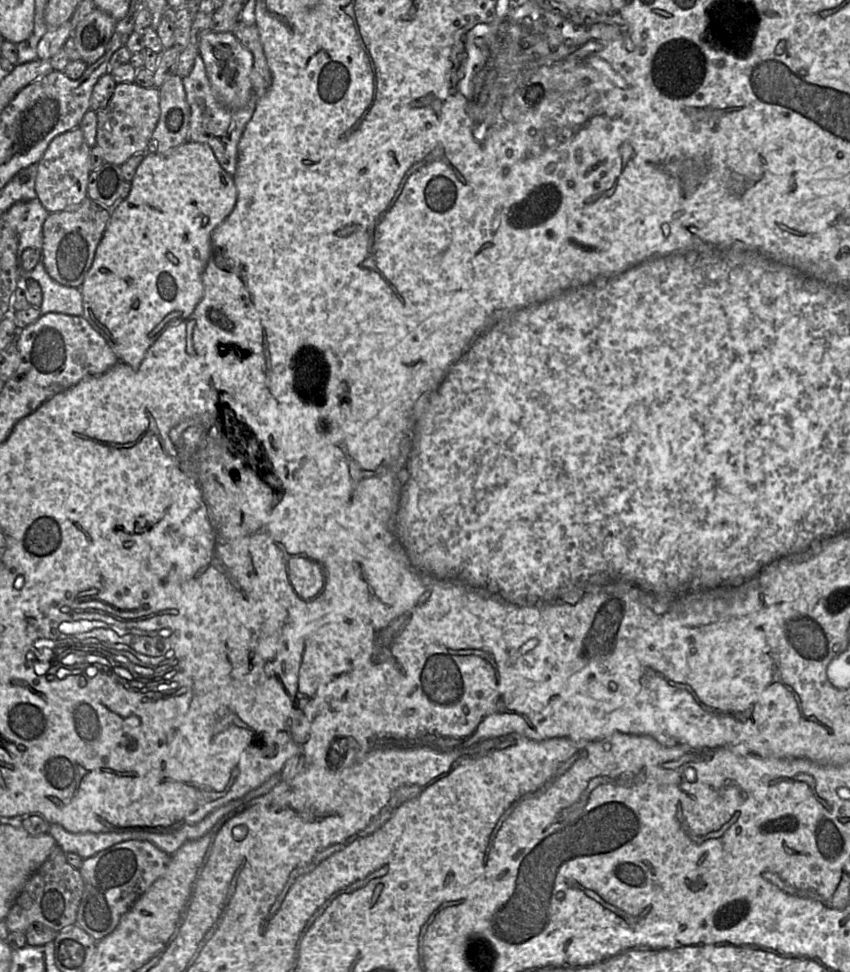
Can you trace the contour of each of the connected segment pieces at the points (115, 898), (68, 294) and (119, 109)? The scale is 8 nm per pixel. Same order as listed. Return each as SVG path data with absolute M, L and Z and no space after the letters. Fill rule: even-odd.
M128 840L83 859L79 871L84 882L84 893L76 924L96 943L111 934L122 916L165 873L170 857L150 842Z
M43 262L29 272L25 272L23 280L32 279L40 284L43 300L41 314L50 312L83 316L83 301L80 288L67 287L54 281L45 270Z
M117 83L116 88L108 104L97 112L97 145L103 150L103 158L106 163L124 164L136 153L147 151L149 140L156 128L160 117L160 94L159 88L144 88L136 83Z

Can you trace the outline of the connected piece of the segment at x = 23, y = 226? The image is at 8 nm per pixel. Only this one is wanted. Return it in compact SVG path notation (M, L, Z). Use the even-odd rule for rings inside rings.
M36 197L32 200L12 205L8 208L6 214L9 224L18 234L19 242L16 260L21 275L22 255L24 251L28 248L36 248L41 251L43 244L43 224L50 213Z

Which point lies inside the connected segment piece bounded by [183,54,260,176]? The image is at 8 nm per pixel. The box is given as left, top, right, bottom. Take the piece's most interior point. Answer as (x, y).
(211, 122)

